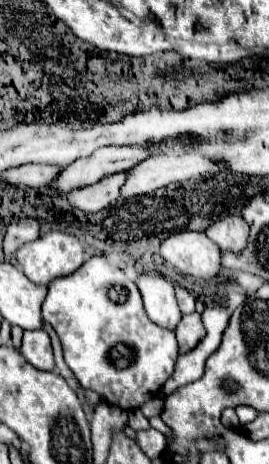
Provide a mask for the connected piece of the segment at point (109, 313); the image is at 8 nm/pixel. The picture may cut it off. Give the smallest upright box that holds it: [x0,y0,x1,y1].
[43,257,179,411]

